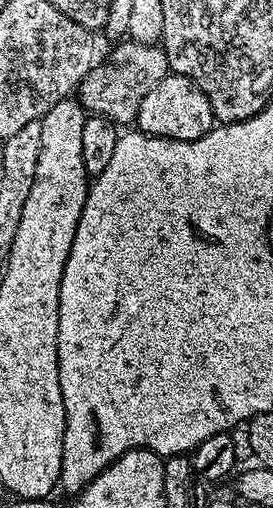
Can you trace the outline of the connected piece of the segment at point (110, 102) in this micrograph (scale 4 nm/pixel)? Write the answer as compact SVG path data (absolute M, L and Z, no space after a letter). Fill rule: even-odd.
M123 40L112 46L115 47L111 50L111 59L108 62L96 61L91 71L79 82L77 101L83 105L84 111L100 114L113 123L134 123L139 117L141 100L145 100L145 96L149 96L149 92L153 92L153 88L157 88L157 84L161 84L169 73L167 57L159 44L146 46Z

